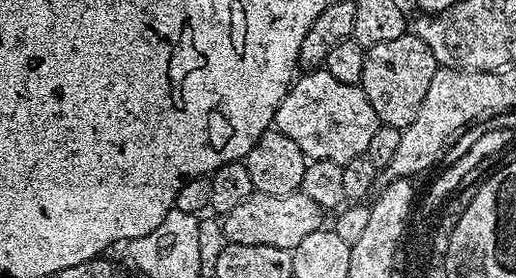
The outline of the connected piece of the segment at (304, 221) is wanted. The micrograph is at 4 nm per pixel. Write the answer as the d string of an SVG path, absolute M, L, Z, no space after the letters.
M254 192L243 204L231 208L231 212L220 219L226 243L267 244L271 248L291 250L298 246L311 232L322 229L321 206L303 193L287 196L267 196Z

